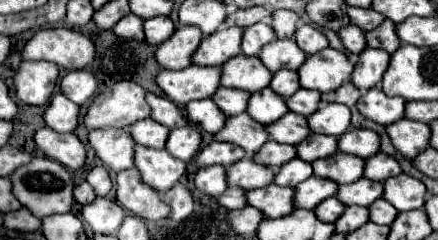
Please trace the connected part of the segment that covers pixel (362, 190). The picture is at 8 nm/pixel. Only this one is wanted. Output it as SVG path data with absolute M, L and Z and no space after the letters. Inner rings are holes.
M359 179L353 185L339 185L339 201L345 205L363 205L369 207L375 199L383 195L383 181L369 181L369 179Z

